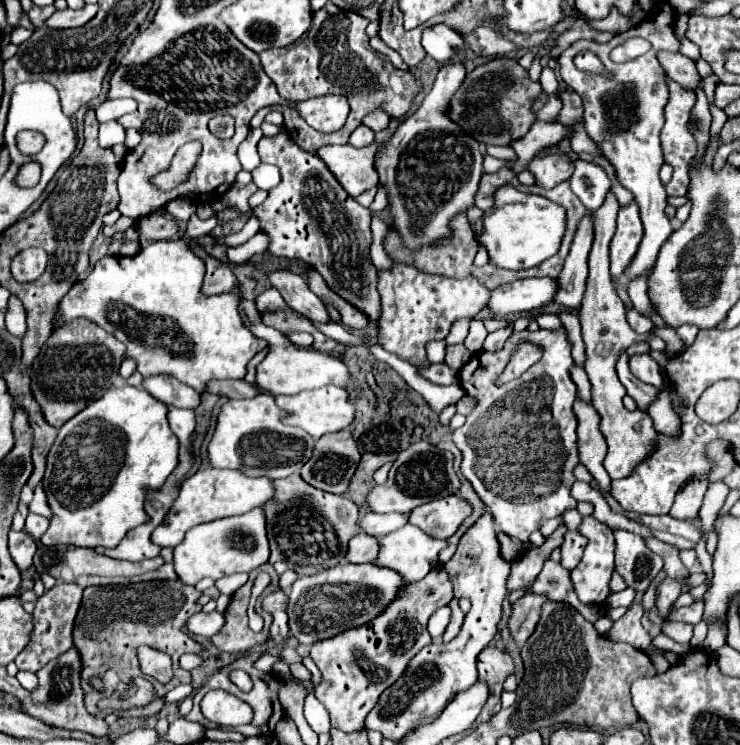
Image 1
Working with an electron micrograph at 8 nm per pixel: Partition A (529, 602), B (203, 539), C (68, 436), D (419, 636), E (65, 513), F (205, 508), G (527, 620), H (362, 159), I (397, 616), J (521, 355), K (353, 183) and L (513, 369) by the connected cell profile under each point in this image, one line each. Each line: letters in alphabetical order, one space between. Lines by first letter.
A G
B
C E
D I
F
H K
J L

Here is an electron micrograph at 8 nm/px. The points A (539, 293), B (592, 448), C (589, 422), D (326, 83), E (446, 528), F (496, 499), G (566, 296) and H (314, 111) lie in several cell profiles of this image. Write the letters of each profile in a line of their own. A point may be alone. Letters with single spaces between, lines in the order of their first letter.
A
B C
D
E
F
G
H

